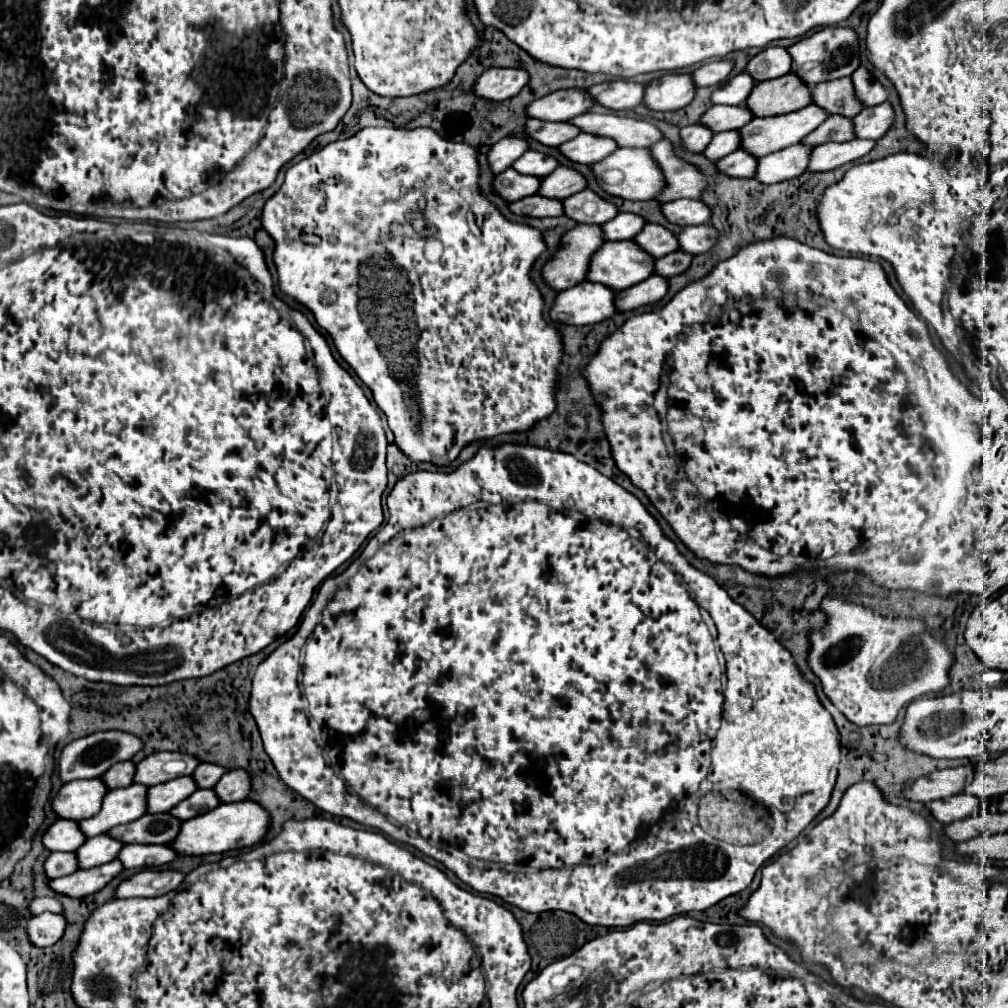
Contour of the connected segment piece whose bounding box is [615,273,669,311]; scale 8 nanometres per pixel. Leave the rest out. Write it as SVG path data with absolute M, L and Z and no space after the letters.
M655 273L649 279L633 285L625 291L619 291L615 297L615 305L619 311L633 311L643 305L653 305L665 297L667 289L669 289L669 281Z

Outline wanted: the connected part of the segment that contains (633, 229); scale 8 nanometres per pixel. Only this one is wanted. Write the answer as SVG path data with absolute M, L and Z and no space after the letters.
M619 213L615 219L609 223L601 225L605 241L623 241L623 239L633 239L639 235L639 231L645 227L645 219L635 213Z

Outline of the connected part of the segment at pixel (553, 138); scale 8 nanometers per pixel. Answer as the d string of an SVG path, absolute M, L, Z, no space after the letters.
M529 119L525 125L525 135L543 145L559 147L561 143L567 143L569 139L577 137L577 127L573 127L569 121L547 123L543 119Z

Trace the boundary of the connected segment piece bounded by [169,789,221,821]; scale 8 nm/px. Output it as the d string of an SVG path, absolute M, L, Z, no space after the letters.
M197 789L191 797L181 801L169 813L183 819L183 821L187 821L187 819L191 819L195 815L201 815L201 813L217 807L217 805L221 805L221 799L217 799L217 793L213 789Z

